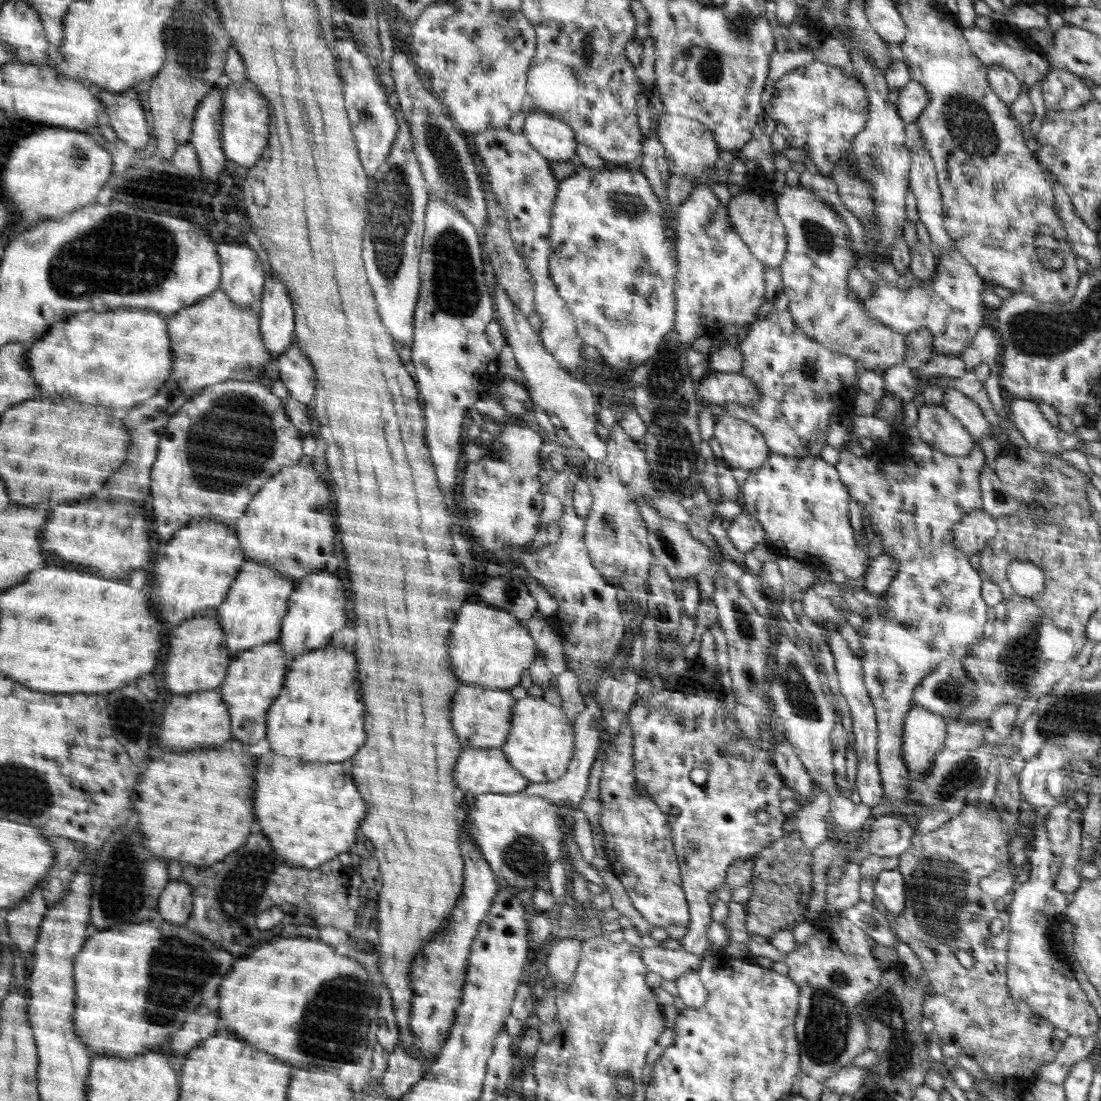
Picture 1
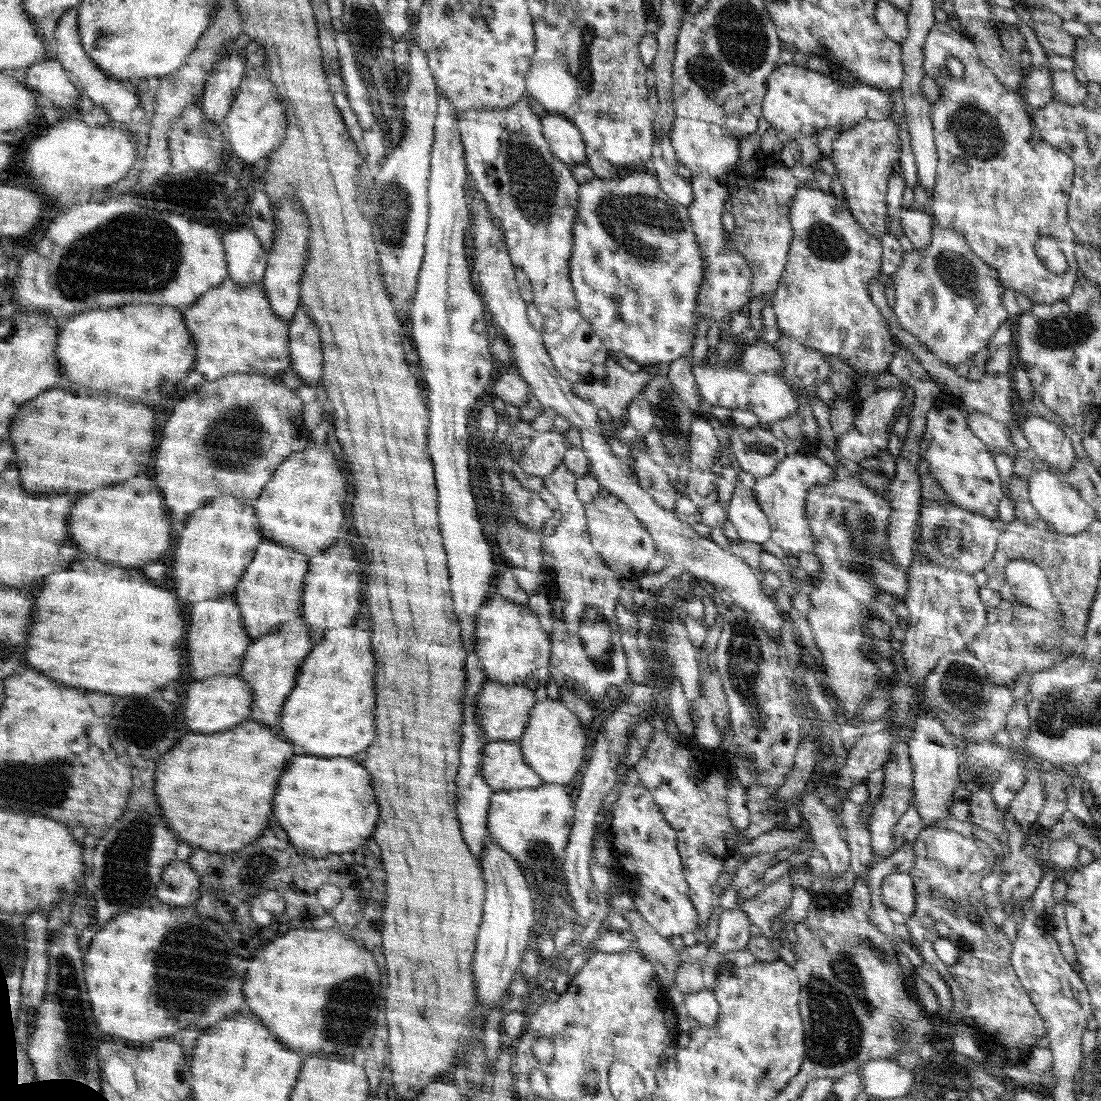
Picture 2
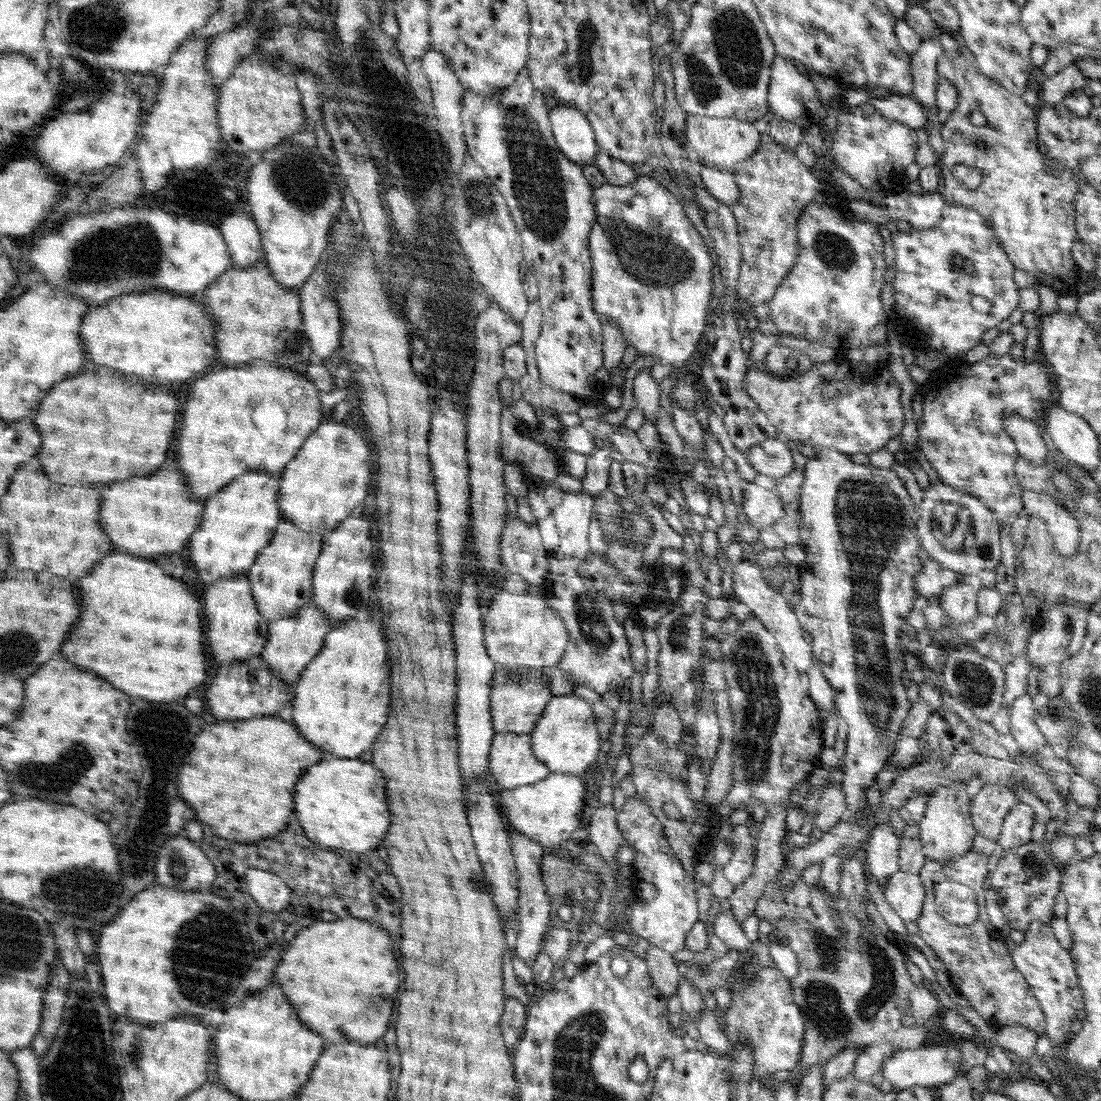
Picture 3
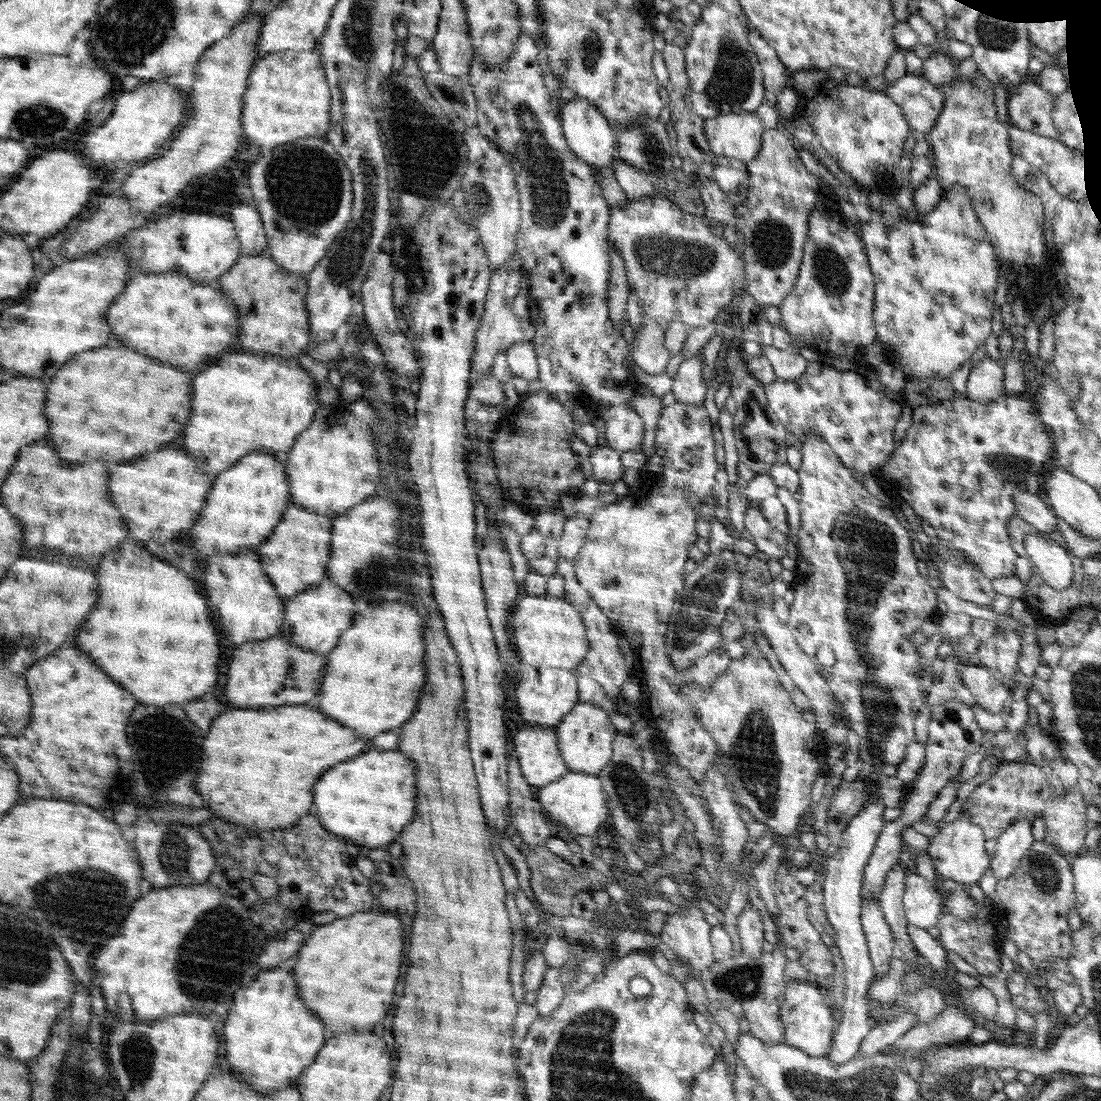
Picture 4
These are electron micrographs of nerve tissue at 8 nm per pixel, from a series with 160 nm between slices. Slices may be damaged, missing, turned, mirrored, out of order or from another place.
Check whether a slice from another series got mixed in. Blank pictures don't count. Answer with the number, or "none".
none

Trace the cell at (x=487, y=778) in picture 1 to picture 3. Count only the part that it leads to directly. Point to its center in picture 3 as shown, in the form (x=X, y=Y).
(x=512, y=764)

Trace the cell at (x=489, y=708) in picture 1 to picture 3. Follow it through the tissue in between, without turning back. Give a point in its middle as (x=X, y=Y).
(x=520, y=696)

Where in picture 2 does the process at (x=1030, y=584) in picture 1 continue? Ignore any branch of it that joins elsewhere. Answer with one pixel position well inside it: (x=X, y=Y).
(x=1028, y=584)

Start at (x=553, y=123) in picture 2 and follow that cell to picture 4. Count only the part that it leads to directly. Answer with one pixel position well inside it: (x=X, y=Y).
(x=587, y=133)

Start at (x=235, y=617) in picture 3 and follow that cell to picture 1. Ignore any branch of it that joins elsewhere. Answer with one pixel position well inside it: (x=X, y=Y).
(x=198, y=660)

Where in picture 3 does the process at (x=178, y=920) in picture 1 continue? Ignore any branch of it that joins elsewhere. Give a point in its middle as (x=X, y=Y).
(x=185, y=866)

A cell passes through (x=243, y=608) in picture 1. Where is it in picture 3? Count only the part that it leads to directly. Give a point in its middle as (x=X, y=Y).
(x=282, y=577)

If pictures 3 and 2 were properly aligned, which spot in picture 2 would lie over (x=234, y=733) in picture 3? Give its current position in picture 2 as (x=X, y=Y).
(x=235, y=731)

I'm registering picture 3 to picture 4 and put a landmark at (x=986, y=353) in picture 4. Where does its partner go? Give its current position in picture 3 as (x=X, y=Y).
(x=1010, y=316)

